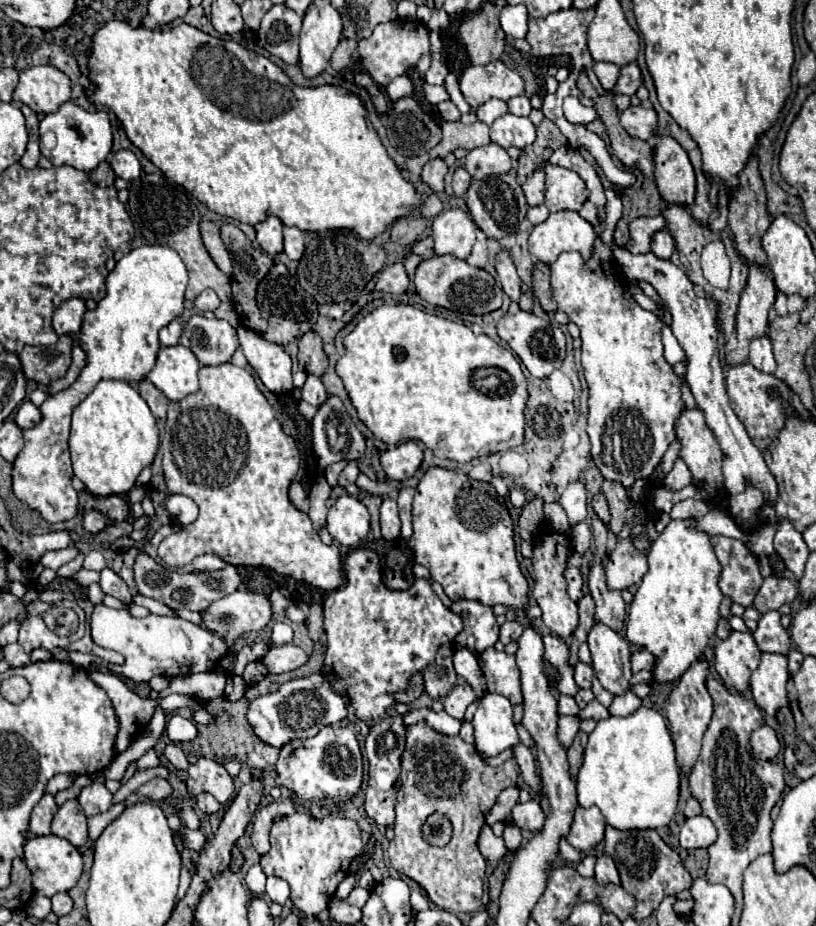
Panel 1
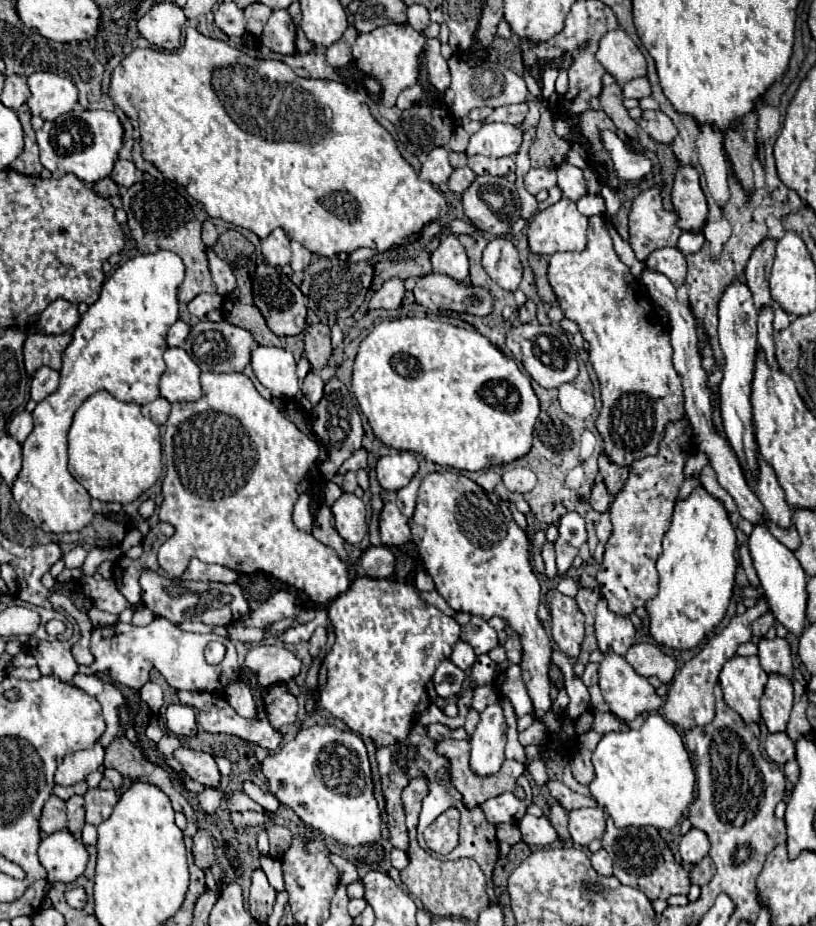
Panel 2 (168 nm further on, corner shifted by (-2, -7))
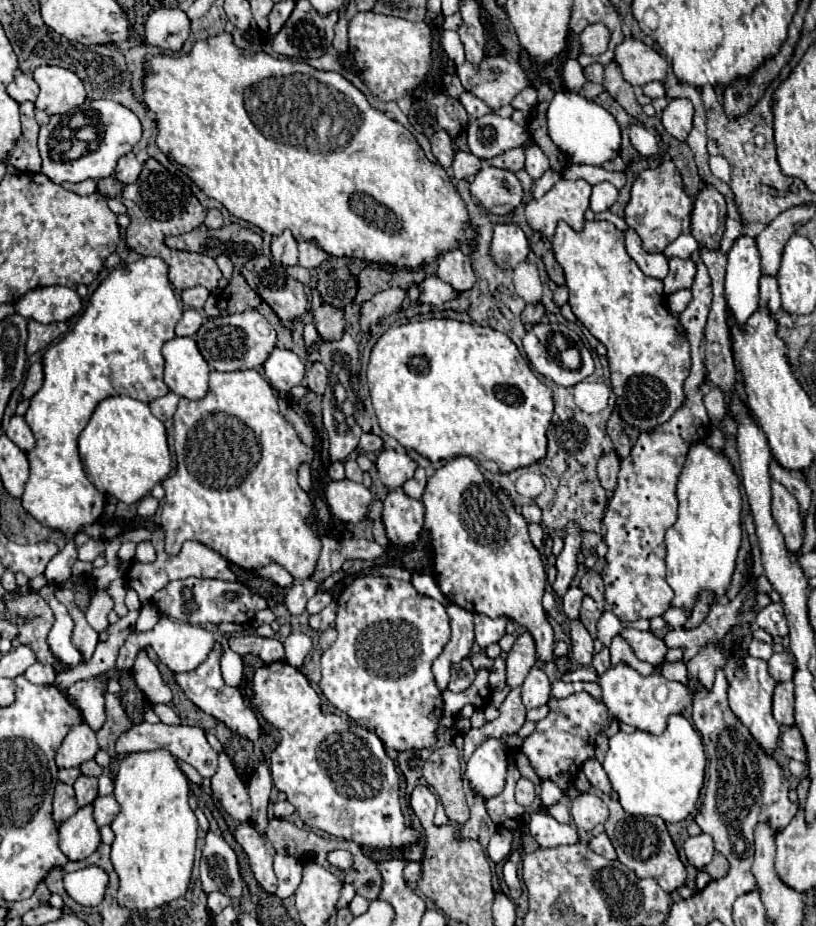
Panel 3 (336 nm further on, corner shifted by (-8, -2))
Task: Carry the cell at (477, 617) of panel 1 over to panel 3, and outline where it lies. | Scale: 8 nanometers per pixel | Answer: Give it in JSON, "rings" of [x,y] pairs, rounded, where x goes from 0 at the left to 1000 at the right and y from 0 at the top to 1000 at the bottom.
{"rings":[[[582,663],[582,693],[587,700],[597,700],[604,693],[612,693],[619,685],[621,667],[599,667],[594,663]]]}

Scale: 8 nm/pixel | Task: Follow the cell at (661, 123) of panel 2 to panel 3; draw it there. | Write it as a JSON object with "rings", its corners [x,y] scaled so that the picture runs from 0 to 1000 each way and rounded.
{"rings":[[[839,106],[822,108],[817,117],[810,123],[810,134],[815,140],[827,147],[830,151],[839,151],[844,140],[847,140],[847,130],[849,130],[849,112]]]}

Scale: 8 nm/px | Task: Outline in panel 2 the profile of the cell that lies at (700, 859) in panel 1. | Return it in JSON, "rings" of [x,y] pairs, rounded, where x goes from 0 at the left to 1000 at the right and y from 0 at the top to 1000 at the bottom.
{"rings":[[[864,925],[862,930],[857,930],[849,938],[847,938],[847,954],[852,956],[864,956],[871,951],[876,943],[876,932],[871,925]]]}

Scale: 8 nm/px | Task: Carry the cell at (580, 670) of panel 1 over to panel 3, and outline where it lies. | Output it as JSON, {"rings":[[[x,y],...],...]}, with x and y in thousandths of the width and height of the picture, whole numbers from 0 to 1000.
{"rings":[[[739,700],[739,702],[727,711],[724,719],[729,721],[729,726],[732,726],[734,730],[739,730],[739,728],[741,728],[741,724],[746,724],[746,719],[749,719],[749,715],[746,715],[746,702],[744,702],[744,700]]]}

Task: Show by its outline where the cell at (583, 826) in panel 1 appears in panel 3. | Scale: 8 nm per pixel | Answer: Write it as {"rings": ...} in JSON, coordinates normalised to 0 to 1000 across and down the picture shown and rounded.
{"rings":[[[714,855],[712,860],[707,860],[702,864],[700,870],[700,883],[705,888],[705,892],[714,898],[724,898],[732,890],[741,890],[746,883],[746,873],[744,868],[727,857]]]}

